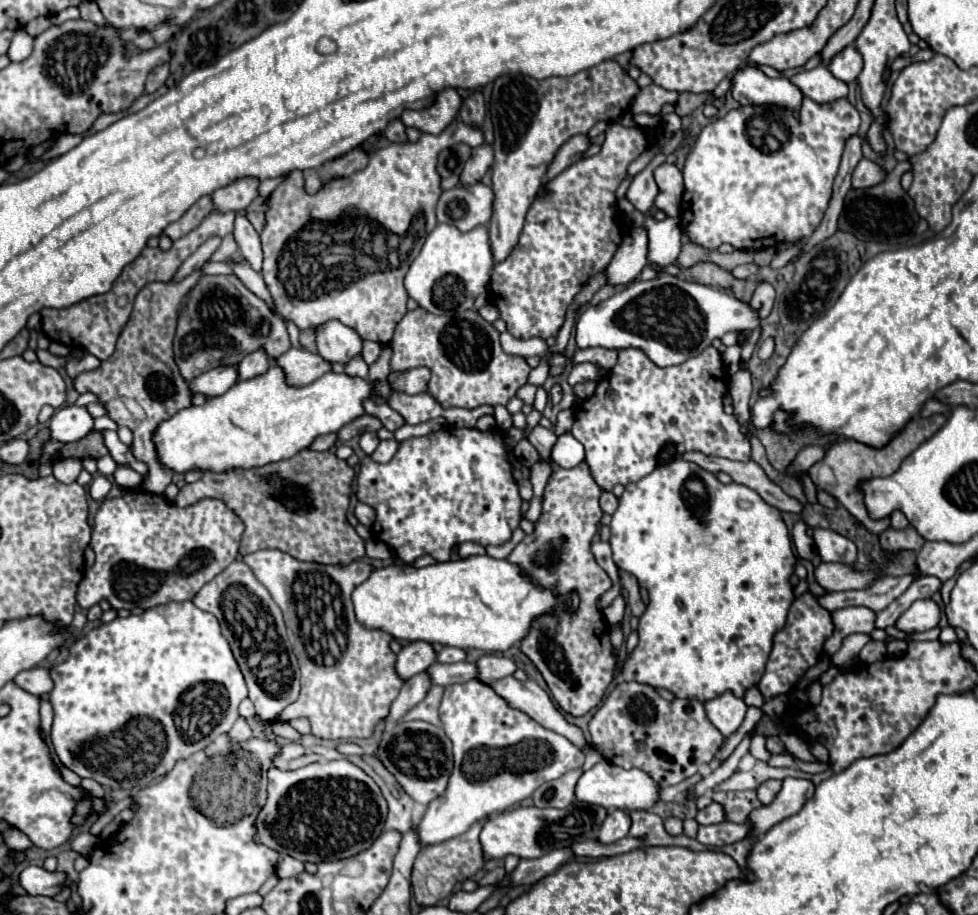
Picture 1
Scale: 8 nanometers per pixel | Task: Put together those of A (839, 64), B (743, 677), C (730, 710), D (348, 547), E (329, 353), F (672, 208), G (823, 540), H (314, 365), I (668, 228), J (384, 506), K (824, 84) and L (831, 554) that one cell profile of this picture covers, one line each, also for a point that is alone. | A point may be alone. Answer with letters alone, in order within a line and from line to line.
A
B
C
D
E
F
G L
H
I
J
K

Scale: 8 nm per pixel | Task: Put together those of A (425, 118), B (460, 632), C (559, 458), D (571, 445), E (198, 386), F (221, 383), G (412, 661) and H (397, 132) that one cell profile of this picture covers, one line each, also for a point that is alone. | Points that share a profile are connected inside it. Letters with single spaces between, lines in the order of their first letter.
A
B
C D
E F
G
H

